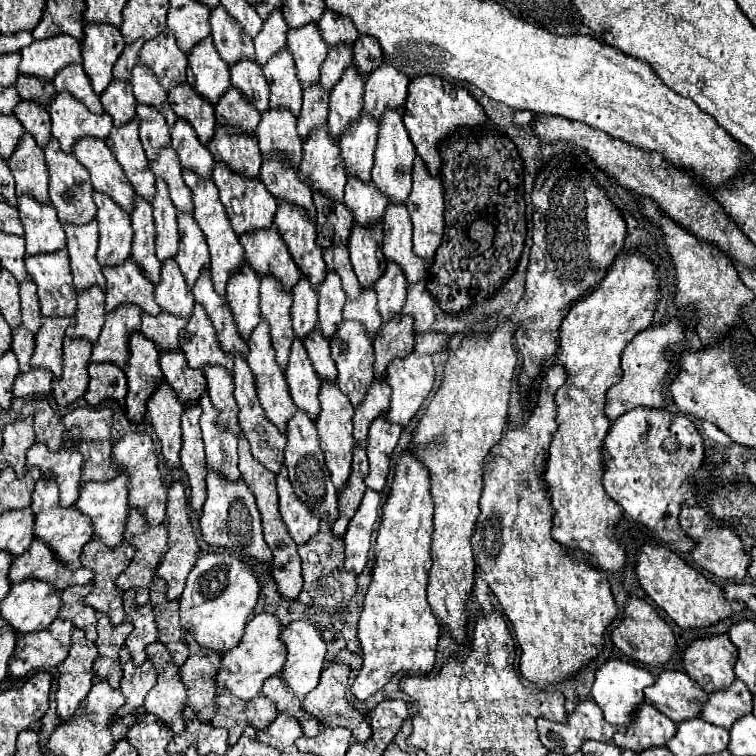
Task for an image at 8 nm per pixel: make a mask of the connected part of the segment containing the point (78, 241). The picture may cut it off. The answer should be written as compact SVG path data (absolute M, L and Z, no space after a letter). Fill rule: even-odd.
M96 220L88 224L66 224L64 226L68 238L68 254L70 254L70 272L74 278L74 286L78 292L98 284L106 288L106 280L100 272L100 264L96 260L98 248L98 224Z

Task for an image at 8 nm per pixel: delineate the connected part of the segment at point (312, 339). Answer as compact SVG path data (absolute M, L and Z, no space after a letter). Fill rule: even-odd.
M312 332L312 336L308 336L308 340L304 340L304 346L308 350L308 356L312 360L314 370L318 372L320 378L326 380L336 380L336 366L332 364L332 356L330 356L330 342L328 338L322 336L322 332Z

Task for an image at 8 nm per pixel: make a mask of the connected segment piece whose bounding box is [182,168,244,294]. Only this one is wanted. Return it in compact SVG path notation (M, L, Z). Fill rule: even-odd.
M188 168L182 170L182 176L184 176L184 182L186 186L192 190L192 200L194 200L194 218L200 226L200 230L204 232L206 236L206 242L208 242L208 248L210 248L210 272L212 272L212 282L214 282L214 288L218 294L224 294L224 288L226 288L226 282L230 278L232 272L236 272L244 260L244 250L242 250L242 244L238 242L238 236L234 232L234 228L230 226L230 220L226 216L226 208L220 204L220 198L218 198L218 192L216 192L216 184L214 180L202 180L200 176L196 176L194 172L188 172Z

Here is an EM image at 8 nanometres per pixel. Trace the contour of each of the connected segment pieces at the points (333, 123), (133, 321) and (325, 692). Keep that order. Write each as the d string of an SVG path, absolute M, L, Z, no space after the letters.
M348 66L340 82L330 90L328 126L332 136L340 138L344 128L360 116L362 96L364 96L364 74L360 74L354 66Z
M124 304L116 312L106 312L104 328L92 346L92 358L96 362L114 362L124 368L128 360L128 336L140 328L140 308L136 304Z
M336 662L328 664L328 666L324 668L324 672L320 674L320 684L318 684L318 688L314 688L314 690L304 698L302 708L304 708L308 714L316 716L324 726L344 726L344 728L352 730L352 734L354 734L354 738L356 738L358 742L366 742L366 740L370 738L370 732L372 732L372 730L370 730L370 724L368 724L366 716L364 716L364 714L358 714L358 712L354 710L354 706L350 704L348 696L346 696L348 676L350 676L350 666L346 666L346 664L336 664Z

